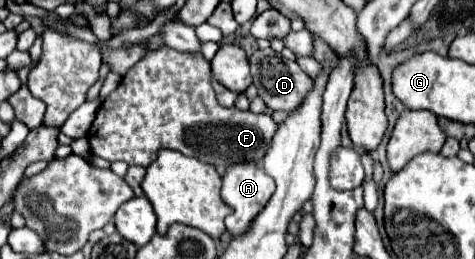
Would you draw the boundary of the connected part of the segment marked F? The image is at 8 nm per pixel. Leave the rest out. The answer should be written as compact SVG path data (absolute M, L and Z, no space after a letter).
M160 47L158 51L150 51L142 61L138 61L138 63L124 75L122 83L106 97L106 101L104 101L102 107L98 109L96 119L94 119L94 123L92 123L90 131L88 131L88 141L90 141L90 147L92 147L92 155L102 157L102 159L106 159L106 161L110 161L110 163L112 163L112 161L126 161L128 165L148 167L148 165L156 159L156 155L158 155L160 149L176 149L176 151L180 151L180 153L184 153L184 155L188 155L188 157L196 157L196 159L200 159L200 161L204 161L204 163L230 167L230 165L234 165L234 163L244 163L244 161L254 161L254 163L262 161L264 155L266 155L266 151L270 149L270 143L272 143L272 137L274 137L276 129L278 129L278 125L274 123L274 119L272 119L270 115L256 115L256 113L252 113L252 111L240 111L240 109L236 109L236 107L226 109L226 107L222 107L222 105L216 101L216 93L214 93L214 89L212 89L210 61L206 61L200 51L194 51L194 53L186 51L186 53L184 53L184 51L176 51L176 49L170 49L170 47Z

